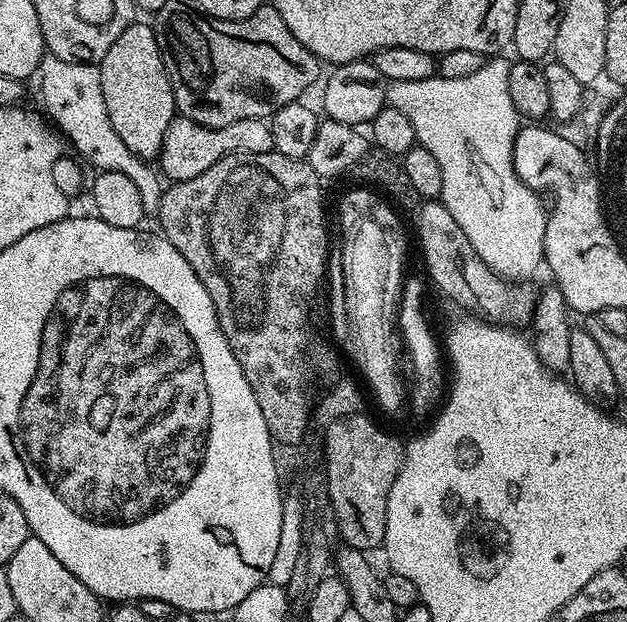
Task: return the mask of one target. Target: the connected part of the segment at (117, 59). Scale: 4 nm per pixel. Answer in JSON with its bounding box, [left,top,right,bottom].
[98,24,177,159]

